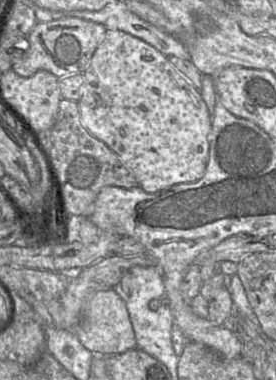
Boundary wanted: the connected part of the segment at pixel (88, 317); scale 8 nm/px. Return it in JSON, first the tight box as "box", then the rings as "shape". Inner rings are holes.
{"box":[76,289,138,355],"shape":[[[115,289],[100,291],[91,298],[76,334],[80,342],[95,355],[121,354],[138,348],[126,303]]]}

